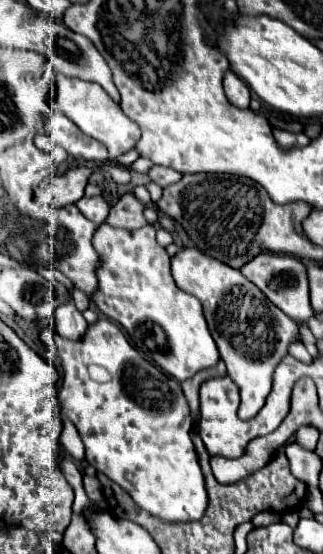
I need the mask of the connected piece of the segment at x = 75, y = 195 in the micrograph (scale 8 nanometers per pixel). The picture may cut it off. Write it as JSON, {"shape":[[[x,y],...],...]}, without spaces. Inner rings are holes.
{"shape":[[[70,169],[64,175],[50,175],[34,187],[34,201],[52,207],[72,205],[82,199],[90,173],[90,169]]]}

